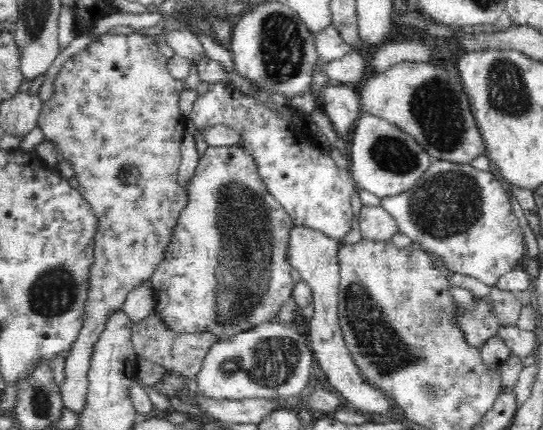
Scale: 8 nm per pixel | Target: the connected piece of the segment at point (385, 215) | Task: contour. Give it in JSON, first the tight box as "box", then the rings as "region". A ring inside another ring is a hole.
{"box":[359,205,399,242],"region":[[[362,205],[359,211],[359,231],[363,239],[387,242],[399,233],[394,217],[380,205]]]}

